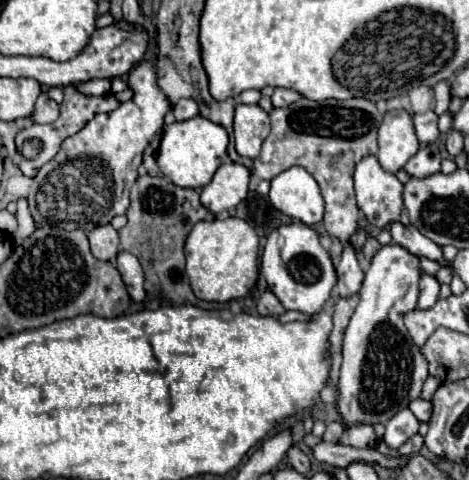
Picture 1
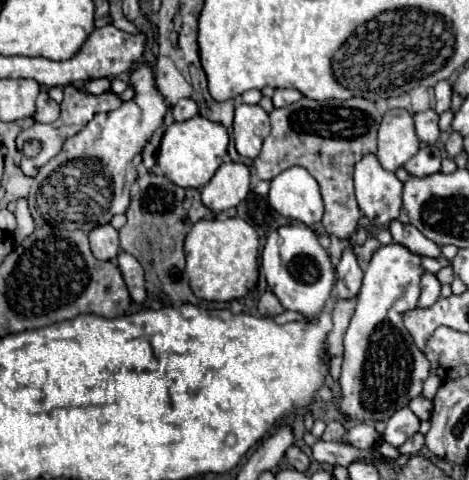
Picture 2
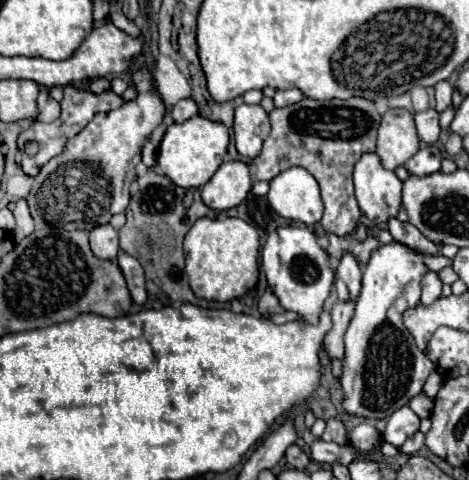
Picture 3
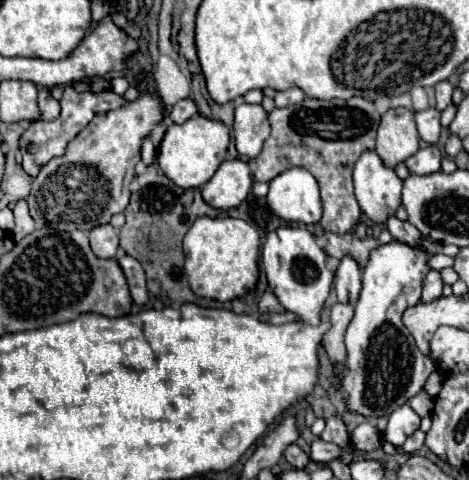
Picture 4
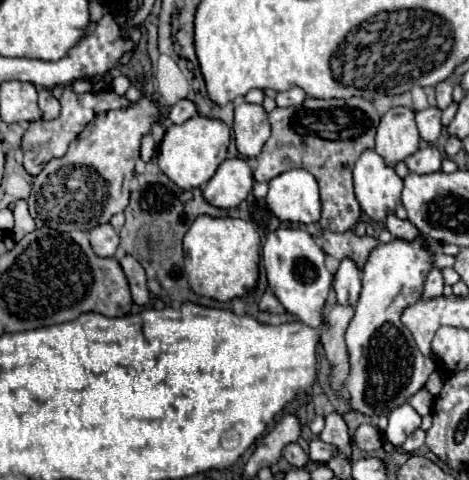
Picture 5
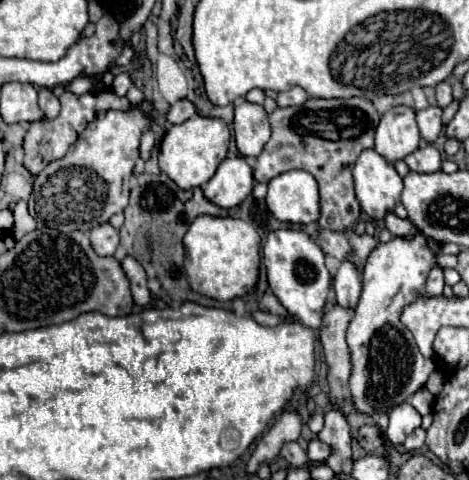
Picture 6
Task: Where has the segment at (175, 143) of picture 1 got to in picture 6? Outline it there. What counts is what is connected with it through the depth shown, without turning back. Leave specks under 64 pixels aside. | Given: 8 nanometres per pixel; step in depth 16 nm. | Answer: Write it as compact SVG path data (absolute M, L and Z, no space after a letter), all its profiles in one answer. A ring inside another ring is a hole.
M196 114L182 124L172 124L166 130L160 142L160 156L158 156L160 170L184 190L198 188L214 176L218 164L226 158L228 142L230 142L230 130L222 120L204 118Z

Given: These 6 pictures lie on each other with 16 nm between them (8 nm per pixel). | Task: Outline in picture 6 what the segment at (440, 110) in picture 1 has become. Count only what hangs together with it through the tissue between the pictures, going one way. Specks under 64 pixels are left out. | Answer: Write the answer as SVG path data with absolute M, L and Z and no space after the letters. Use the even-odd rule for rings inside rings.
M442 82L440 86L436 86L436 100L440 108L446 108L452 102L452 86L448 82Z

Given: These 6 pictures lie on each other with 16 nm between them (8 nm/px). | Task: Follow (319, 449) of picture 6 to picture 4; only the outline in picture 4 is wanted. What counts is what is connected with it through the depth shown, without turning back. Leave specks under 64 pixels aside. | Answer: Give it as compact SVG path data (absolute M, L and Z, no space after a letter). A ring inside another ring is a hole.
M316 438L310 446L310 458L318 464L330 464L332 460L342 458L342 462L348 464L354 458L354 450L352 448L340 448L336 444L328 444L328 442Z

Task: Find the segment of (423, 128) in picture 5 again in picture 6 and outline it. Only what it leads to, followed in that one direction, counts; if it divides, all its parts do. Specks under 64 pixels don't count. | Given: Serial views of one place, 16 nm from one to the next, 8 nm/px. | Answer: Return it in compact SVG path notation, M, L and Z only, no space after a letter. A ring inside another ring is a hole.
M428 106L426 110L416 112L416 122L420 136L426 142L434 142L442 132L442 110L438 106Z

